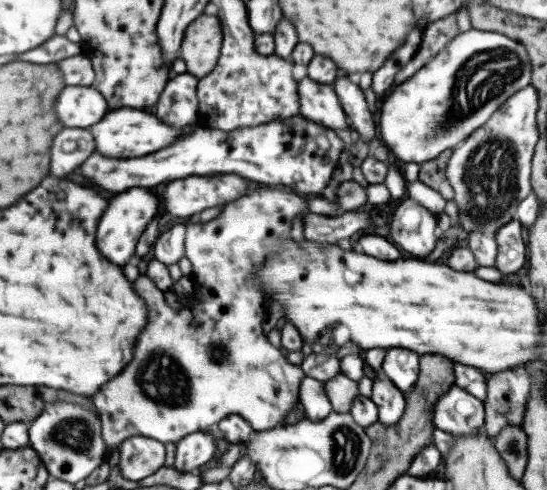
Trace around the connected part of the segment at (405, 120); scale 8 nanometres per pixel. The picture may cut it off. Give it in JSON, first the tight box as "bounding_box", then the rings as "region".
{"bounding_box":[381,28,530,164],"region":[[[470,28],[456,34],[415,75],[381,98],[381,143],[398,164],[432,161],[481,127],[503,101],[526,87],[530,78],[530,58],[522,44],[495,31]]]}

